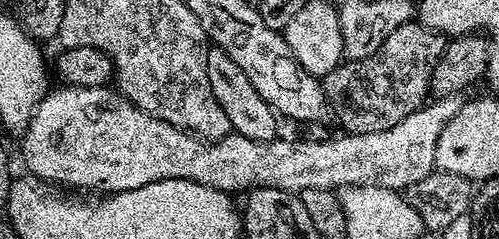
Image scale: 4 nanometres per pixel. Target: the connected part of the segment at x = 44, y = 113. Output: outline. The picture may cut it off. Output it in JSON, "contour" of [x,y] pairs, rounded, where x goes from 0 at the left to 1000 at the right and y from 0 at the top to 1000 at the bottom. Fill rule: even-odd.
{"contour":[[[126,356],[116,368],[104,368],[92,406],[82,410],[62,481],[54,552],[42,577],[52,720],[110,782],[148,774],[154,791],[200,791],[196,803],[206,816],[267,799],[275,782],[291,782],[291,766],[315,766],[323,749],[379,749],[457,816],[531,782],[603,816],[613,791],[677,799],[699,774],[762,774],[774,791],[816,799],[844,766],[852,732],[874,720],[876,582],[884,582],[884,548],[900,498],[916,481],[924,435],[920,406],[858,418],[842,456],[828,464],[828,481],[812,481],[804,515],[762,556],[695,556],[665,590],[509,590],[469,548],[453,573],[409,582],[299,481],[214,364],[180,372]]]}

